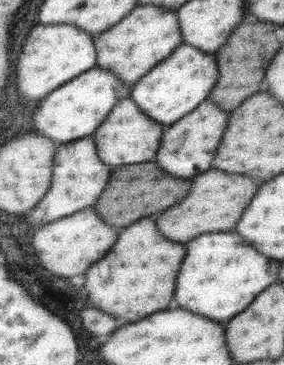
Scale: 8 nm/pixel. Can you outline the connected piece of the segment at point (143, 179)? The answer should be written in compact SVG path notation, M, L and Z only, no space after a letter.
M156 163L124 165L124 167L118 167L110 175L108 184L106 184L104 192L102 192L98 203L96 203L96 211L108 225L128 227L136 219L148 217L148 215L158 213L158 211L166 211L168 207L180 203L186 197L188 189L190 189L188 179L174 179L170 175L164 175L164 181L162 181L162 169Z

